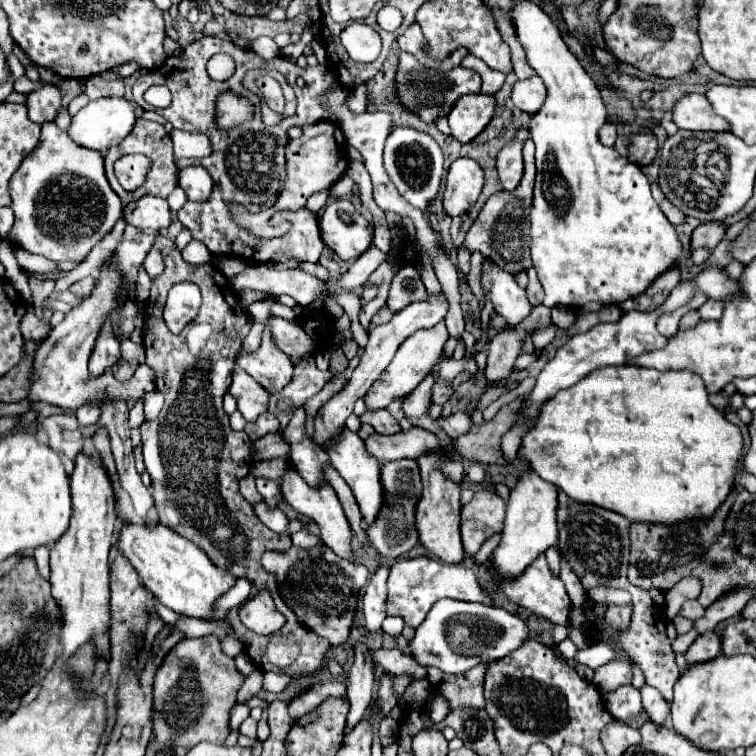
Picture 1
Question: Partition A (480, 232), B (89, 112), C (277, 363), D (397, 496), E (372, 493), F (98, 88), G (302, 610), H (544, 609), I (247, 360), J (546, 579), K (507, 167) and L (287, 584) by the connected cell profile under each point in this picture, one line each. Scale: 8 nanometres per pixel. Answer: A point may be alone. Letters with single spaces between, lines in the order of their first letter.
A
B
C I
D
E
F
G L
H J
K

